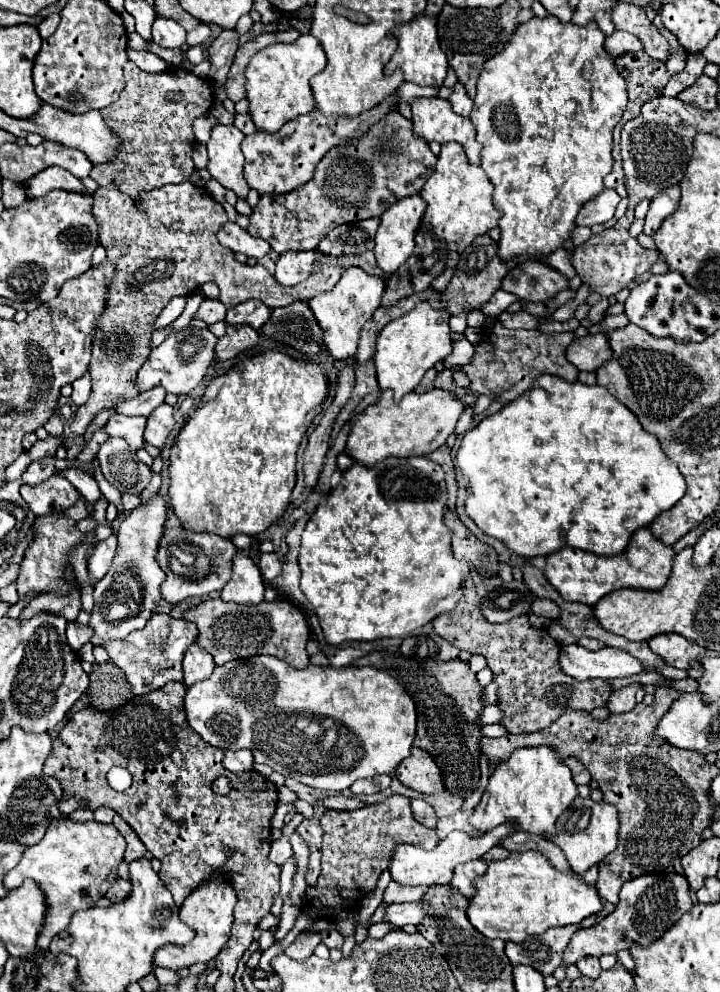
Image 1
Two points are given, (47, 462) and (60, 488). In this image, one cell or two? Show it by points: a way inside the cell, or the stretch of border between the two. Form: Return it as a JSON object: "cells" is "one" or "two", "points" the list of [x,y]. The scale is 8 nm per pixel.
{"cells":"two","points":[[24,484],[39,485],[40,483],[43,483],[44,481],[46,481],[46,479],[49,479],[52,475],[54,475],[54,473],[57,472]]}

